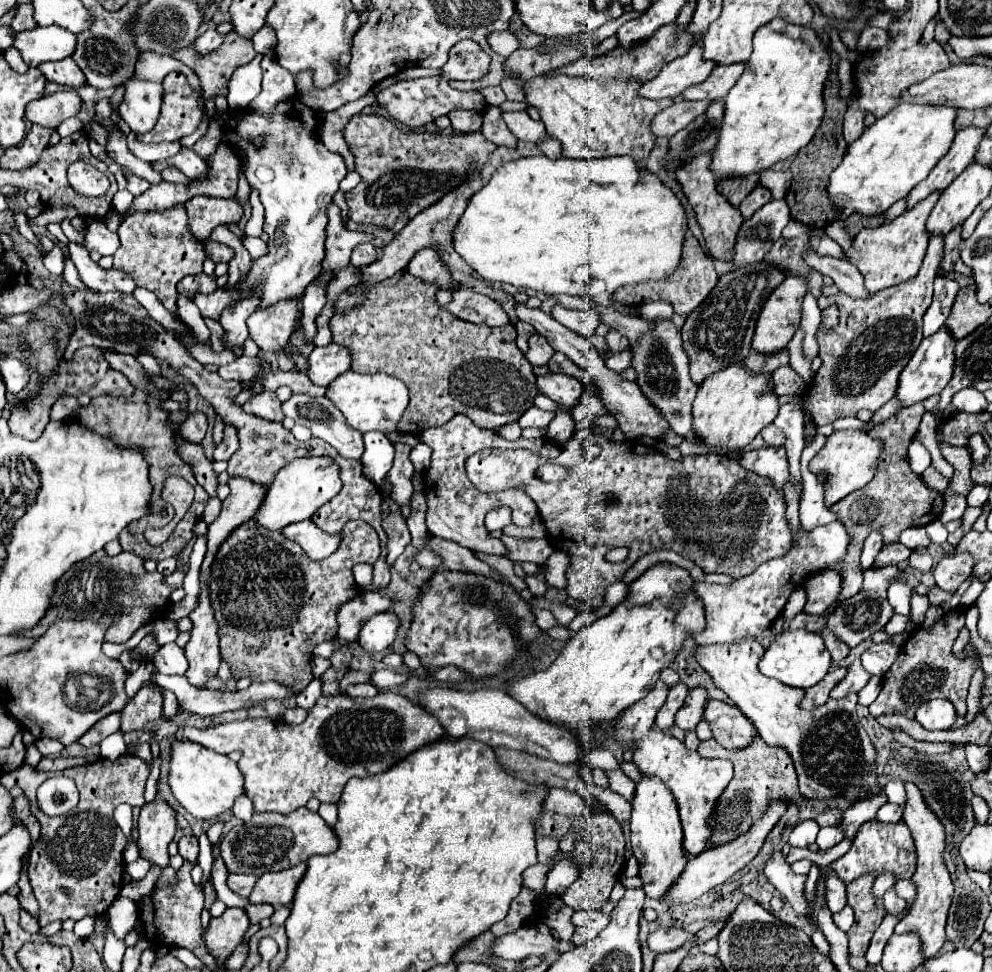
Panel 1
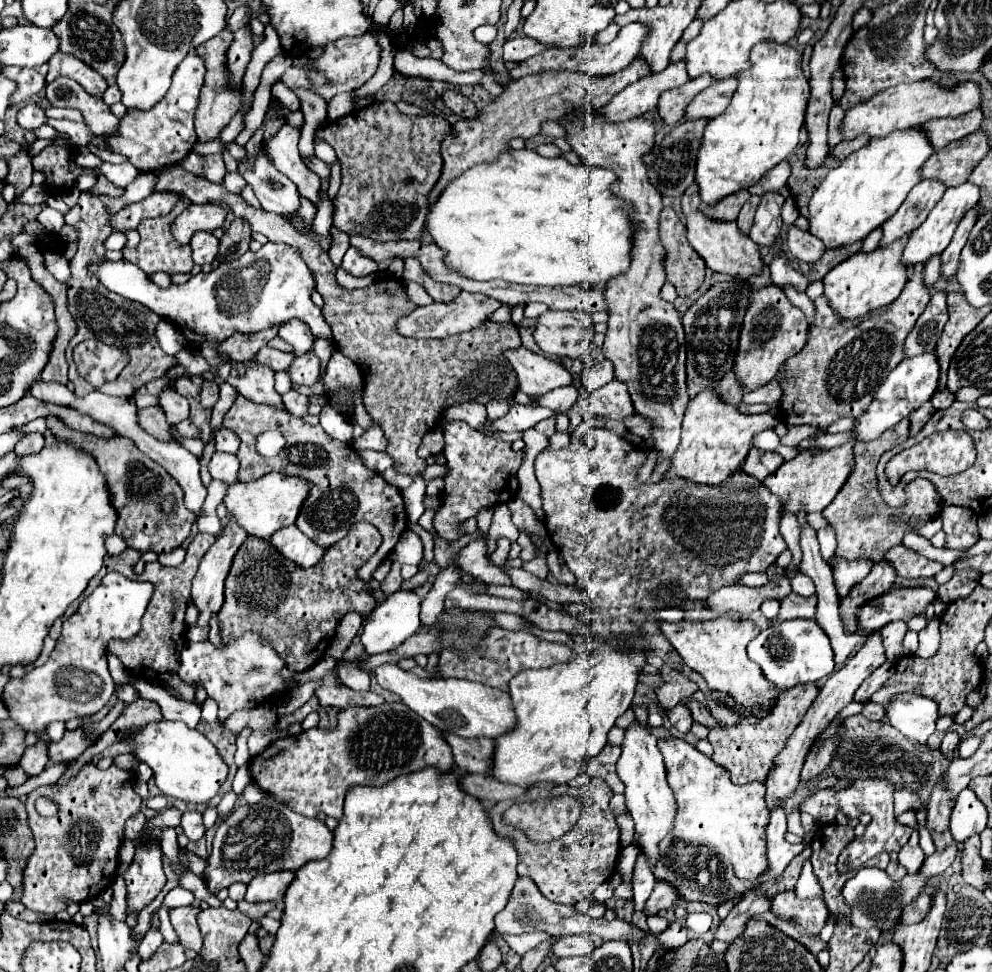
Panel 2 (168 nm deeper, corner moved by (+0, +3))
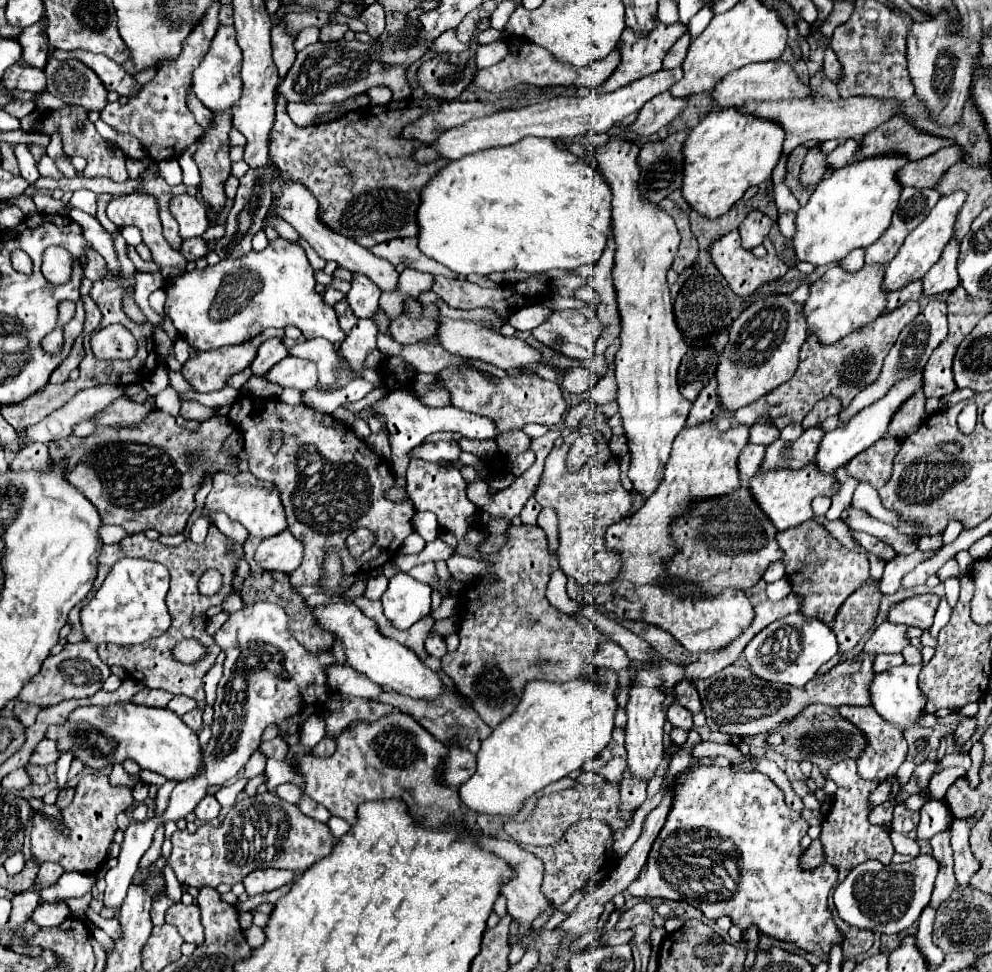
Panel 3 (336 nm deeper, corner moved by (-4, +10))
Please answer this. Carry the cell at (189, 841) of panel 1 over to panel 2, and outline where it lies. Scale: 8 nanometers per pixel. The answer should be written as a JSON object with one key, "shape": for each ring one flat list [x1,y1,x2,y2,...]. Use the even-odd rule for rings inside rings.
{"shape":[[186,812,182,816,182,828,184,828,184,834,196,842,204,836,204,824,202,824,202,814,200,812]]}

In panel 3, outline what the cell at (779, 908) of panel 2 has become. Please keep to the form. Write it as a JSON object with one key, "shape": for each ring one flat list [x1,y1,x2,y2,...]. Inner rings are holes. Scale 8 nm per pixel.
{"shape":[[688,765,672,779,670,813,652,845,640,879,628,887,628,893,640,899,660,897,686,901,700,909,708,919,716,921,718,917,728,915,740,929,756,925,758,931,770,937,794,941,802,949,818,955,828,953,834,941,842,941,826,905,838,873,834,873,831,865,810,871,802,871,798,867,798,857,802,855,800,839,806,835,806,831,808,823,784,803,782,791,768,775,716,765]]}

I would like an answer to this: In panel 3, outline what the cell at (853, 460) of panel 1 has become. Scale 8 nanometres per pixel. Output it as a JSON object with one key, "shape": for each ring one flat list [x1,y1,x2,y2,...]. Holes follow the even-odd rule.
{"shape":[[814,461,806,463,800,469,770,469,768,473,758,473,754,475,754,479,748,481,748,485,754,491,754,497,758,497,762,511,766,511,766,515,774,521,778,531,812,519,812,499,816,495,832,497,840,489,836,471,822,473]]}

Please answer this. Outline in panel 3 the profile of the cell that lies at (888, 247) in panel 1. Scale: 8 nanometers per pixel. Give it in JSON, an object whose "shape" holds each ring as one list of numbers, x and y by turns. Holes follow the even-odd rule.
{"shape":[[836,265,828,269,816,283,812,283,810,297,804,303,804,315,808,321,808,333,816,335,822,343,834,343,848,335,850,331,856,331,858,327,864,327,874,317,882,313,882,307,886,307,888,293,882,289,884,283,884,265,864,265,860,271,846,271,844,267]]}

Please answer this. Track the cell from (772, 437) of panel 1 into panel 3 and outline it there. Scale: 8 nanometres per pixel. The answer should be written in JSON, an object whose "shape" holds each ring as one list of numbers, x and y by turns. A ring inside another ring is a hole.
{"shape":[[826,397,826,399,818,401,818,403,814,405,814,409,804,417,802,427,808,429,808,427,812,427,812,425,818,425,818,423,822,423,826,417,838,415,840,409,842,409,842,407,840,407,840,401,838,401,836,397]]}

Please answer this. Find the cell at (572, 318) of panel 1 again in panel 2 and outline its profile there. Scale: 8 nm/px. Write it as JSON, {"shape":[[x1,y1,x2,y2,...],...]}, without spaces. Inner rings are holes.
{"shape":[[548,310,538,318,534,338,546,354,582,358,594,338,592,318,582,312]]}

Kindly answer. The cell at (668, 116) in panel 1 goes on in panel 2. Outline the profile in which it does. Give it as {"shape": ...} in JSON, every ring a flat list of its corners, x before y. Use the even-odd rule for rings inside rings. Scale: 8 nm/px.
{"shape":[[726,78,726,80,718,80,712,82,706,90,702,90,694,102,690,102,688,110,686,110,686,120,698,120,698,118,716,118,718,114,722,114,726,110,726,106,730,104,730,98,736,90,738,78]]}

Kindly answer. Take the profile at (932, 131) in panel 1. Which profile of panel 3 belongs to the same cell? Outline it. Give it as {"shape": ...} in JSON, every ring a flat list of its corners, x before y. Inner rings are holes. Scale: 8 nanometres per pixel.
{"shape":[[900,153,866,157,848,163,832,173,832,177,822,179,810,201,800,207,796,217,796,237,794,249,800,261,812,265,828,265,844,259,852,249,866,249,872,245,890,225,892,213,898,205,902,185,898,183,898,169,910,159]]}

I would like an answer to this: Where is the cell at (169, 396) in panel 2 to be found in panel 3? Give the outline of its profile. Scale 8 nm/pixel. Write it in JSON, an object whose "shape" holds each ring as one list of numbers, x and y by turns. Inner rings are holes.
{"shape":[[182,401,180,415,182,415,184,419,196,419,196,421,206,421,206,419,214,417,212,409,200,405,198,401]]}

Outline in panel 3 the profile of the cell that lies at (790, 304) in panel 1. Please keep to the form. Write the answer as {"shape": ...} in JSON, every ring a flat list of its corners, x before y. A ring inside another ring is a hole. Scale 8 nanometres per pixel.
{"shape":[[790,295,760,297,746,311,742,311,742,315,730,327,730,341,724,347,724,353,722,353,718,369,716,369,718,395,720,395,720,401,722,401,724,409,726,411,736,411,740,407,746,407,752,401,766,395,768,391,786,383,798,367,798,353,800,353,800,347,806,341,806,337,808,337,808,323,804,319,802,305,794,303,790,299]]}

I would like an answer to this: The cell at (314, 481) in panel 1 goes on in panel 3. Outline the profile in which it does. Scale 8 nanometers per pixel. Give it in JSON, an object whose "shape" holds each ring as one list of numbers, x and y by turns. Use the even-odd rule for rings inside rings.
{"shape":[[216,473,212,491,206,497,204,515,210,519,212,511,222,511,230,519,242,523,250,535,266,539,272,535,278,535,288,527,284,505,280,501,280,493,276,487,264,487,258,483,244,483,240,477,234,477,230,473]]}

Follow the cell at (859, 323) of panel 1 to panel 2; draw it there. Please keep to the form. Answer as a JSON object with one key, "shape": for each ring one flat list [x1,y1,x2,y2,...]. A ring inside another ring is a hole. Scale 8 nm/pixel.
{"shape":[[920,264,914,266,912,278,908,280,898,300,850,324,848,320,836,320,824,296,816,298,816,316,810,326,808,342,802,352,792,356,782,366,782,376,778,378,784,392,780,404,782,422,786,422,786,426,812,424,820,430,826,430,832,422,844,416,858,418,870,406,874,390,878,390,878,386,886,380,886,374,890,374,890,370,894,370,894,366,902,362,904,338,914,328,928,302,930,294,924,286]]}

